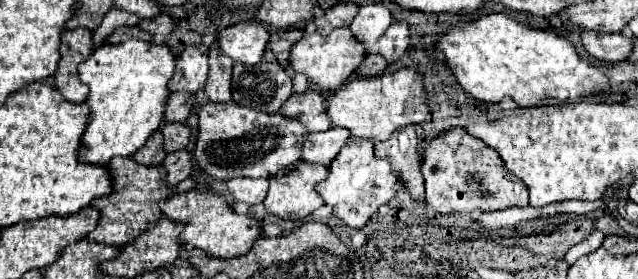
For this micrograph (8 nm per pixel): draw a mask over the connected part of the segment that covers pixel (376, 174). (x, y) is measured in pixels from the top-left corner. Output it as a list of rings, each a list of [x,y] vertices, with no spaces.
[[[370,141],[346,145],[328,167],[328,177],[316,185],[316,191],[326,205],[332,207],[332,213],[342,219],[348,227],[360,229],[368,223],[372,213],[386,205],[398,191],[398,179],[388,161],[374,157],[374,145]]]

